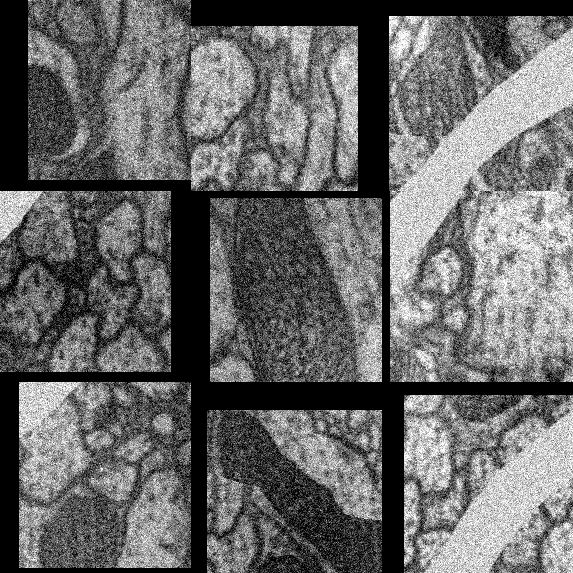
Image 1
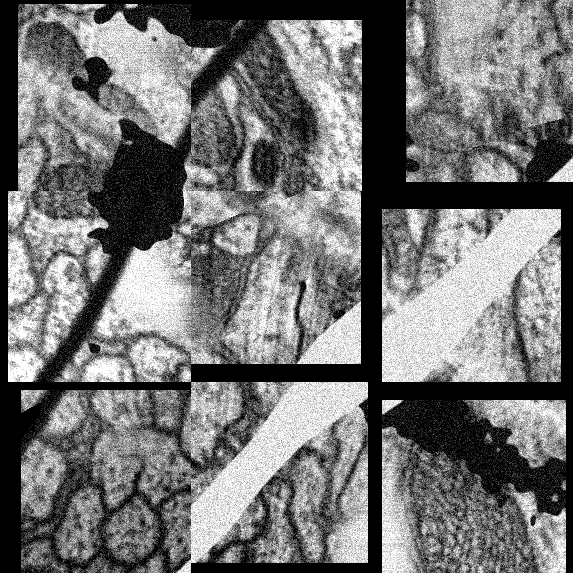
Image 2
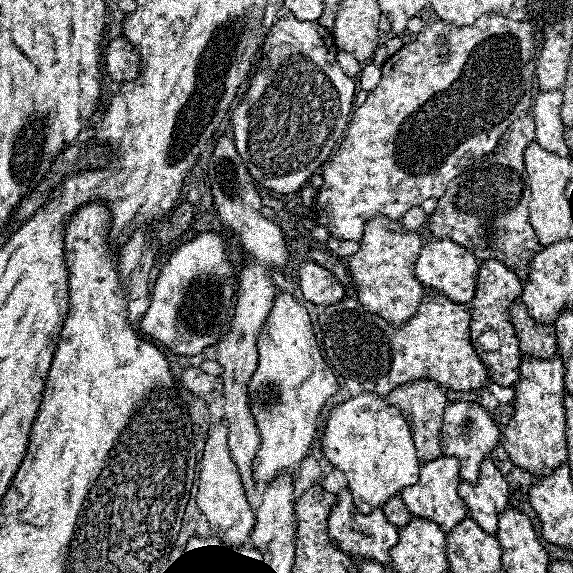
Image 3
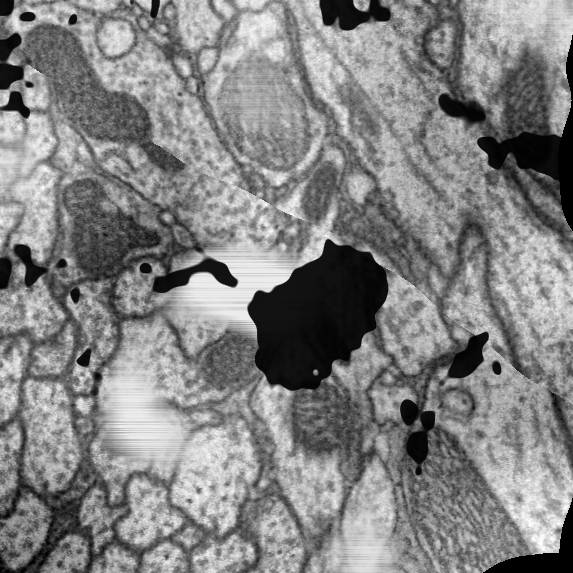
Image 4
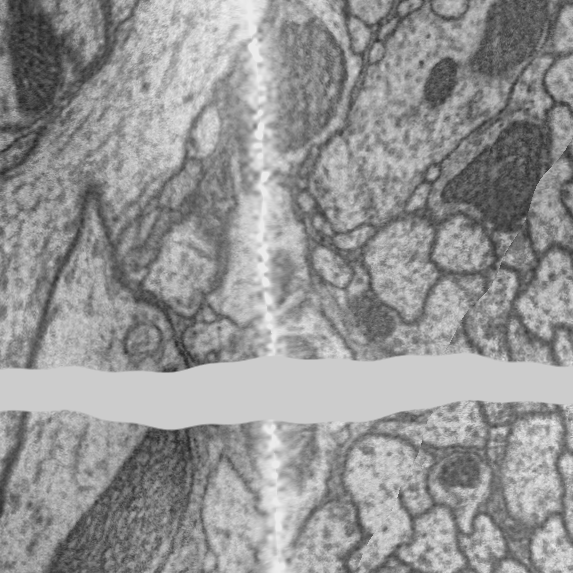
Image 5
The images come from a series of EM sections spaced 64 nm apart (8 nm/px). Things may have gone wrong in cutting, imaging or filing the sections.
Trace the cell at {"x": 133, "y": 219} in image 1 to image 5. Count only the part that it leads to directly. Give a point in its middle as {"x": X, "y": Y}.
{"x": 459, "y": 480}

